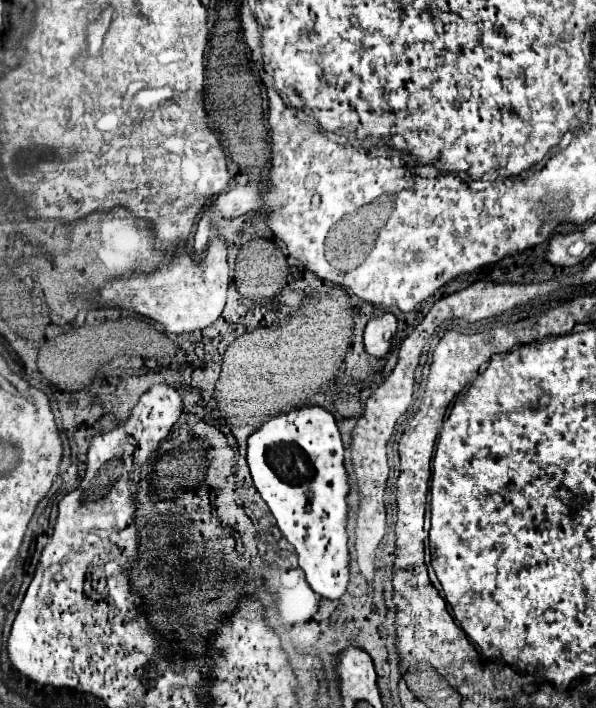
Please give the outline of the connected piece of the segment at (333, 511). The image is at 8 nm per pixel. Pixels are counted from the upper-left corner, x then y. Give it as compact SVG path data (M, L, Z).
M308 404L274 416L248 436L246 460L256 490L274 514L278 528L294 546L306 582L324 598L338 600L348 584L348 534L344 446L332 412Z

